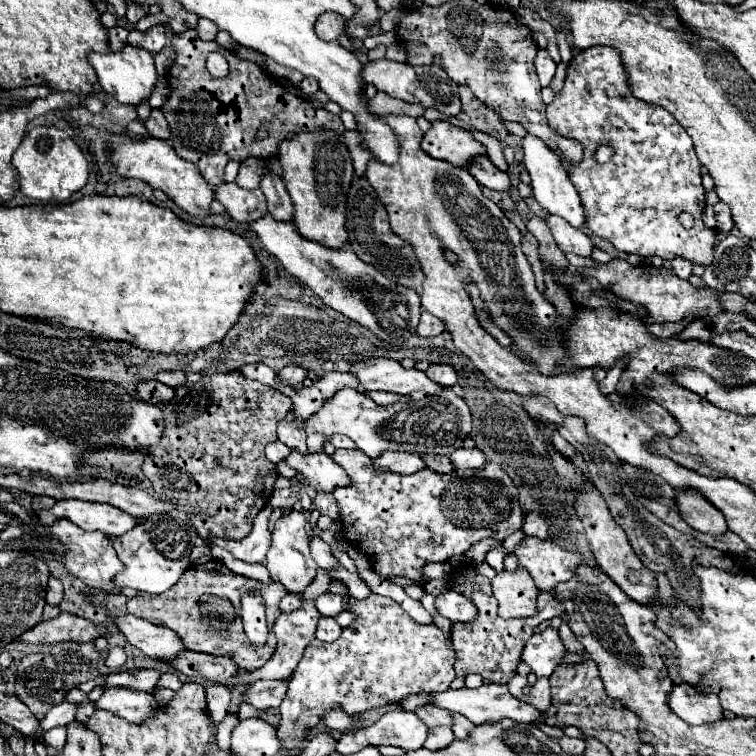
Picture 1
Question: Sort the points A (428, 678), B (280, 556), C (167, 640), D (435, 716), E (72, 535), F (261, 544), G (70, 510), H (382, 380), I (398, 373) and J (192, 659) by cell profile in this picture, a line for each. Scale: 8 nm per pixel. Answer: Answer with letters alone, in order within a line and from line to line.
A
B
C
D
E
F
G
H I
J

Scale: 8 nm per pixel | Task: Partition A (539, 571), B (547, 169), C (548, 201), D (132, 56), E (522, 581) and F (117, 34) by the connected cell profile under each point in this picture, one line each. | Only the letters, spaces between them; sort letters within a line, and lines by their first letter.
A
B C
D
E
F

